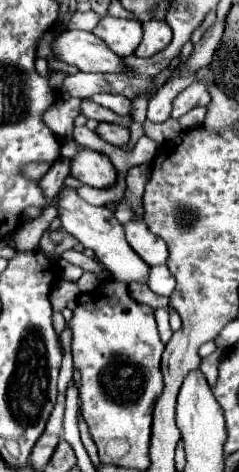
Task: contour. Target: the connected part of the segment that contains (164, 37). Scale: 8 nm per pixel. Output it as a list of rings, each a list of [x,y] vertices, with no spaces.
[[[164,20],[144,22],[142,30],[144,30],[144,38],[134,52],[140,58],[154,56],[156,52],[160,52],[162,48],[166,48],[172,42],[172,28]]]

